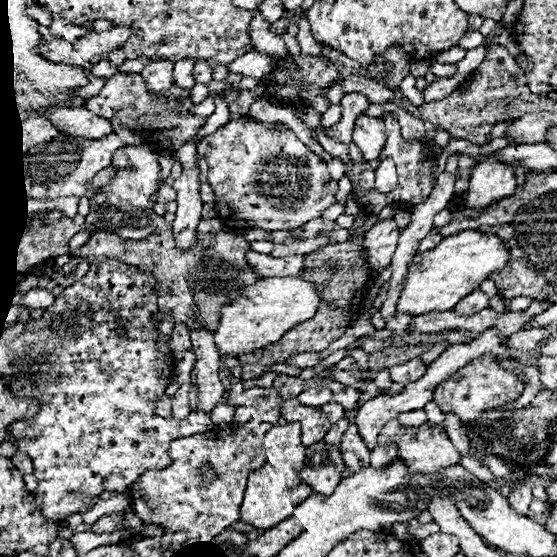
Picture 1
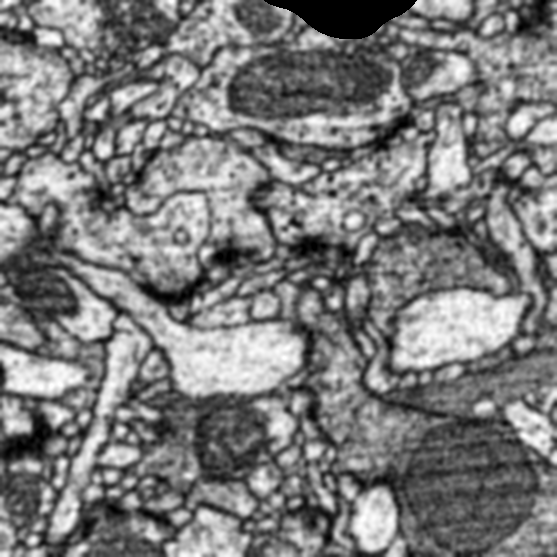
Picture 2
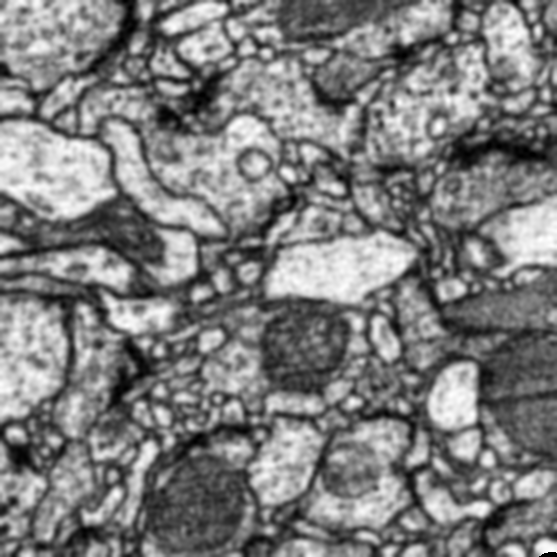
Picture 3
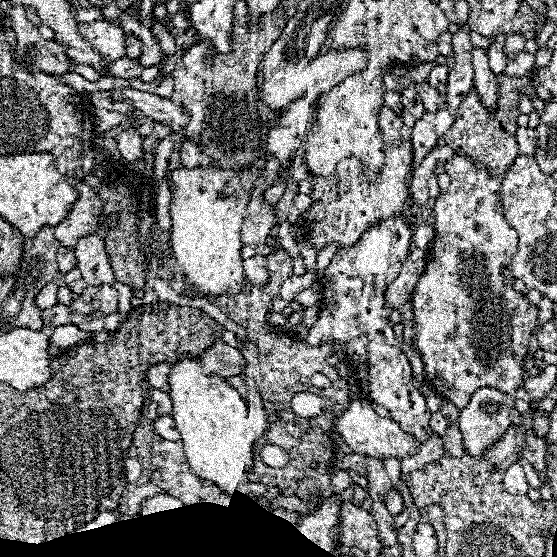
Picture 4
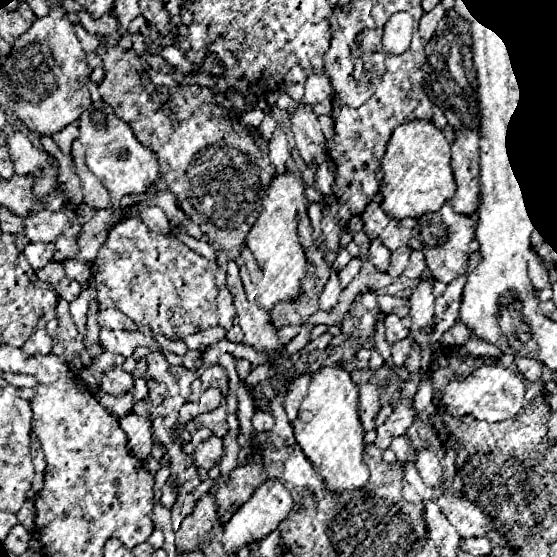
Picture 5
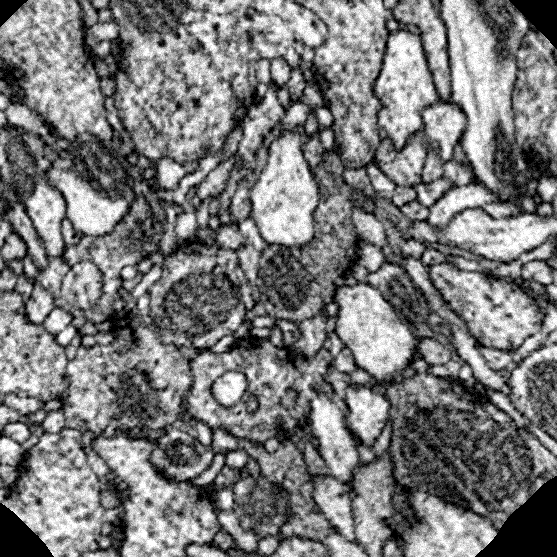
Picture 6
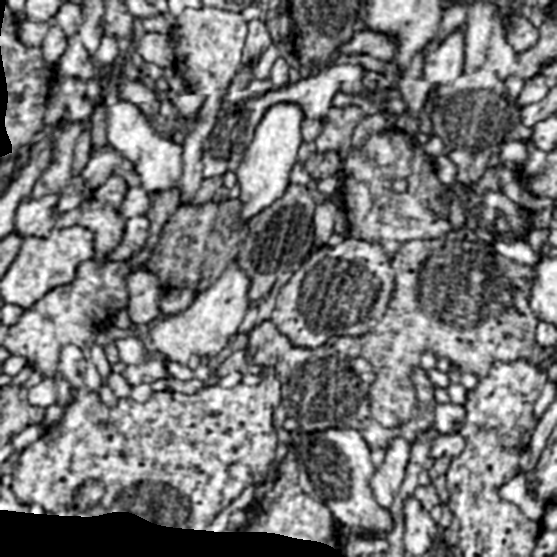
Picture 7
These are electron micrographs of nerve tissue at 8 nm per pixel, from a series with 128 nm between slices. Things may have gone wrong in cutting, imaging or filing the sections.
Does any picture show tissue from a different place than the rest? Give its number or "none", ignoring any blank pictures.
none

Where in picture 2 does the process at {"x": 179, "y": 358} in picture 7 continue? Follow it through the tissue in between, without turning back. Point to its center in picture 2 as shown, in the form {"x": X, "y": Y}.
{"x": 258, "y": 357}

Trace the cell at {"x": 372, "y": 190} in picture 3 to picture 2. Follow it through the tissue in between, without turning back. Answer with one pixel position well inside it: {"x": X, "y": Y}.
{"x": 465, "y": 490}

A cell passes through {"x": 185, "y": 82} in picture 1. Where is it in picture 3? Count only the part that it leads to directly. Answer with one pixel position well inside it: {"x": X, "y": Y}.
{"x": 163, "y": 64}

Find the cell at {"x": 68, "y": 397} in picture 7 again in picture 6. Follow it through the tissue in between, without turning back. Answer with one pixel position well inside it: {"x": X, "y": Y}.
{"x": 349, "y": 64}

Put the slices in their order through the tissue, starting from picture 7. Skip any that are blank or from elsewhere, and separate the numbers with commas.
7, 6, 1, 5, 4, 2, 3

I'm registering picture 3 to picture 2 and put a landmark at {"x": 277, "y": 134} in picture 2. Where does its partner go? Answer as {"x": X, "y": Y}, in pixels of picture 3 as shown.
{"x": 339, "y": 52}

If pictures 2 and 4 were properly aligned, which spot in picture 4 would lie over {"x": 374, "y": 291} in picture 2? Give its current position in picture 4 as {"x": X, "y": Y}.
{"x": 266, "y": 355}

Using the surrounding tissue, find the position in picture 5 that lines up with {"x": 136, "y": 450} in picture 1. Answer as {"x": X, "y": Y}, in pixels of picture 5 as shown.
{"x": 312, "y": 32}

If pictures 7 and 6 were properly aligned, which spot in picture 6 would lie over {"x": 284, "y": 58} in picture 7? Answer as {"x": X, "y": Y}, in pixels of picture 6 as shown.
{"x": 443, "y": 368}

